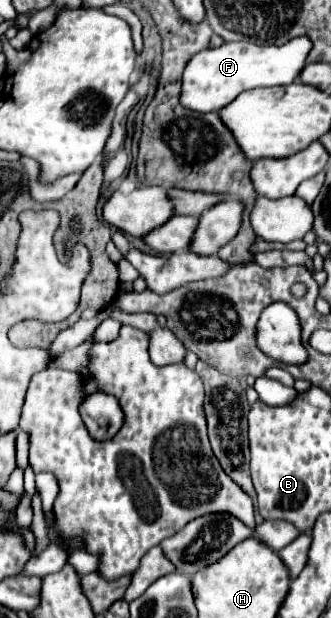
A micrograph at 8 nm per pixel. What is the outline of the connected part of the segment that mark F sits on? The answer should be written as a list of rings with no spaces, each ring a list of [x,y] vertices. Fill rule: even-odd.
[[[297,37],[291,39],[289,43],[275,47],[275,45],[255,45],[255,43],[223,43],[217,49],[205,49],[199,51],[197,55],[193,55],[193,59],[187,63],[185,71],[183,71],[183,79],[181,79],[181,105],[185,109],[191,111],[201,111],[201,113],[209,113],[209,111],[219,111],[221,107],[225,107],[227,103],[231,103],[241,91],[247,89],[255,89],[255,87],[273,87],[273,85],[289,85],[293,83],[301,69],[305,67],[305,59],[307,53],[311,49],[311,41],[307,37]]]

